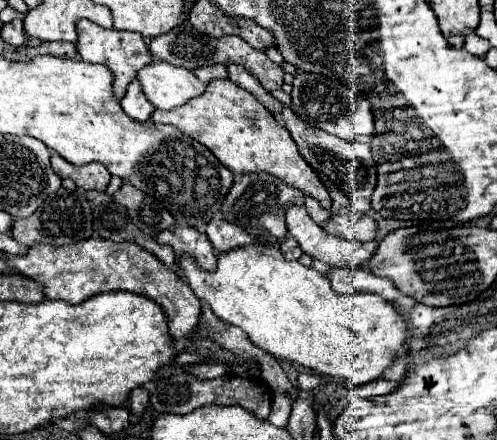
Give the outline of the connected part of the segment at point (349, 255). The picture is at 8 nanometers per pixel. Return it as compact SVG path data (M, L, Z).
M304 206L288 208L286 226L288 226L288 234L298 240L300 248L308 256L318 258L318 260L326 262L328 266L358 270L364 266L364 262L368 262L372 258L372 254L368 250L364 250L362 244L344 240L344 238L336 238L336 236L324 232L318 224L314 224L310 220Z

